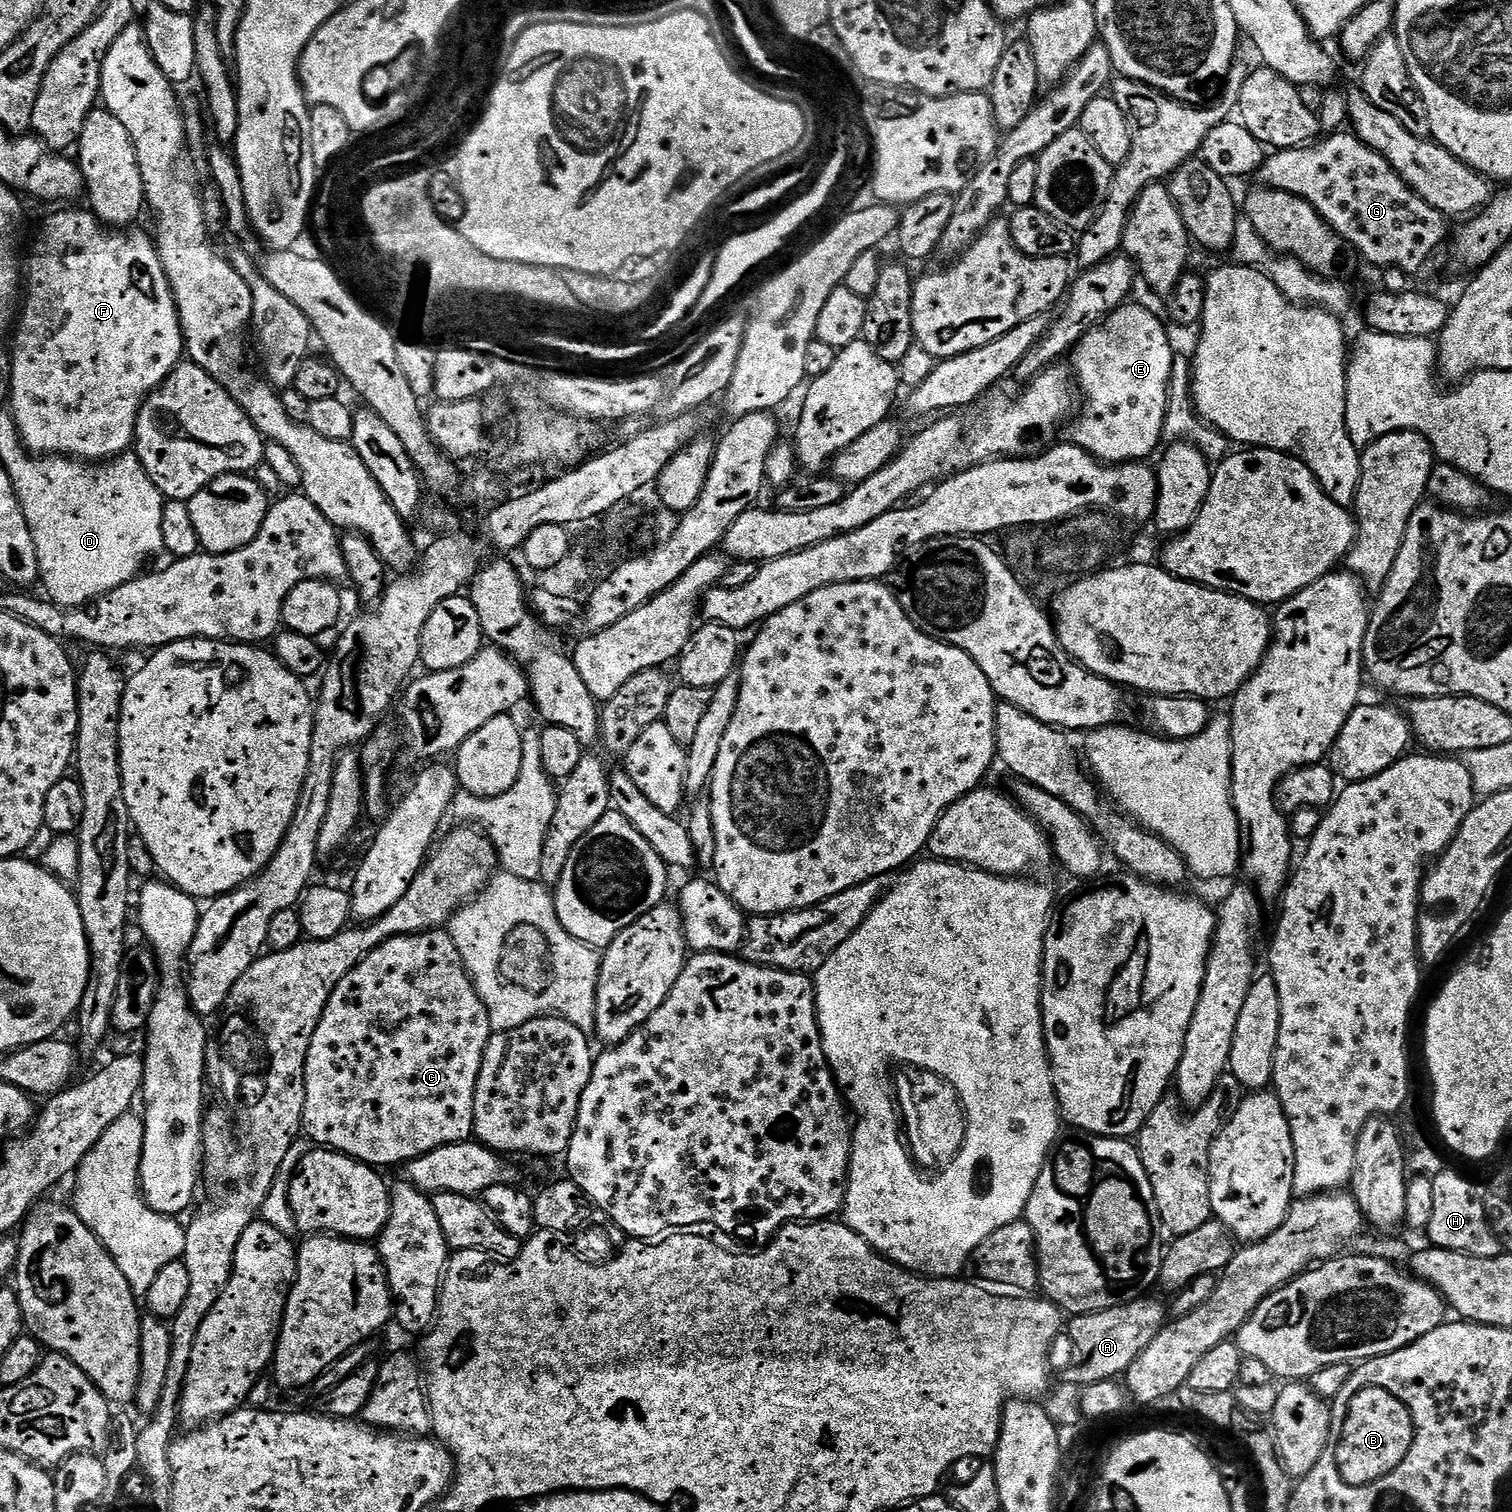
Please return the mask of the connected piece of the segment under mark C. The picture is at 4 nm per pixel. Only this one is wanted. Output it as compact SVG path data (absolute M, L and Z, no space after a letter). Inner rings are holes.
M433 930L390 938L385 944L375 948L338 982L337 988L329 996L329 1002L321 1021L318 1022L318 1028L314 1031L305 1066L306 1102L303 1127L306 1129L306 1136L308 1132L307 1139L313 1145L330 1148L333 1152L341 1152L354 1157L355 1160L361 1160L363 1164L373 1166L381 1166L380 1164L404 1166L418 1159L419 1156L426 1155L427 1152L469 1139L474 1132L474 1094L482 1070L484 1051L488 1039L493 1034L490 1014L475 984L472 983L471 976L464 968L462 958L458 954L458 946L454 946L454 938L447 930Z

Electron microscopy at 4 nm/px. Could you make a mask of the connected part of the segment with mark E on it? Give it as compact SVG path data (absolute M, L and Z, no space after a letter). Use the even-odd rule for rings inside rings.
M1132 303L1121 304L1099 324L1095 324L1070 352L1074 384L1079 395L1080 392L1084 395L1084 405L1081 408L1079 405L1078 411L1067 421L1066 440L1105 464L1147 461L1147 456L1156 447L1161 447L1164 420L1167 418L1168 396L1173 380L1172 363L1176 352L1163 322L1150 309Z

